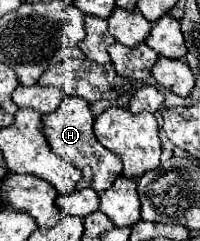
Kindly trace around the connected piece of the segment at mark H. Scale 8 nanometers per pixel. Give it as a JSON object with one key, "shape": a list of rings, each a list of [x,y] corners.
{"shape":[[[70,95],[64,97],[62,105],[54,113],[42,115],[42,133],[46,135],[46,141],[52,147],[52,151],[68,159],[82,171],[82,179],[78,181],[76,189],[90,187],[96,193],[100,193],[108,189],[108,185],[114,183],[116,177],[122,175],[122,163],[118,155],[114,155],[112,151],[100,145],[100,141],[94,135],[92,125],[94,125],[94,115],[90,111],[90,105],[84,99],[70,97]]]}

